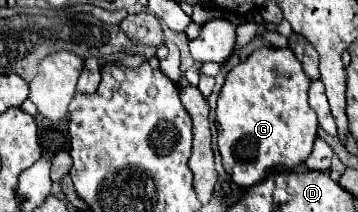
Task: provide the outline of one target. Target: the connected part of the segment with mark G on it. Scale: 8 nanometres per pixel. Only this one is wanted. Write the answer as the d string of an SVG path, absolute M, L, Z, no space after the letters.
M289 47L257 49L227 73L225 85L217 99L217 113L215 113L215 123L219 133L217 149L223 159L223 169L231 175L231 179L239 187L251 187L259 183L263 179L263 171L269 171L279 165L293 169L307 159L307 155L313 149L313 141L317 137L317 127L319 127L315 113L307 103L309 85L311 85L311 79L305 75L301 63L297 61L297 57Z

